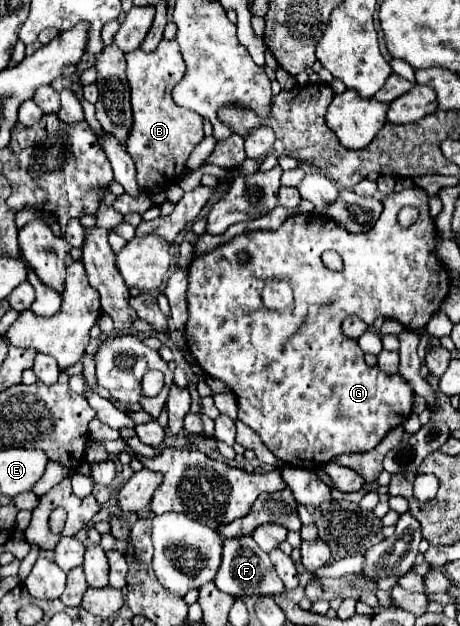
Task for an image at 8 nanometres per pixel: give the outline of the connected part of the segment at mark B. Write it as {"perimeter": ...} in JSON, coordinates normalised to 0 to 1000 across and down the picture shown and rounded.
{"perimeter":[[[357,61],[330,83],[278,83],[274,99],[291,179],[291,201],[274,240],[296,262],[304,300],[313,307],[326,307],[335,297],[352,297],[361,304],[387,291],[404,272],[404,256],[417,236],[443,220],[443,188],[374,163],[370,144],[400,121],[400,96],[383,64]]]}

